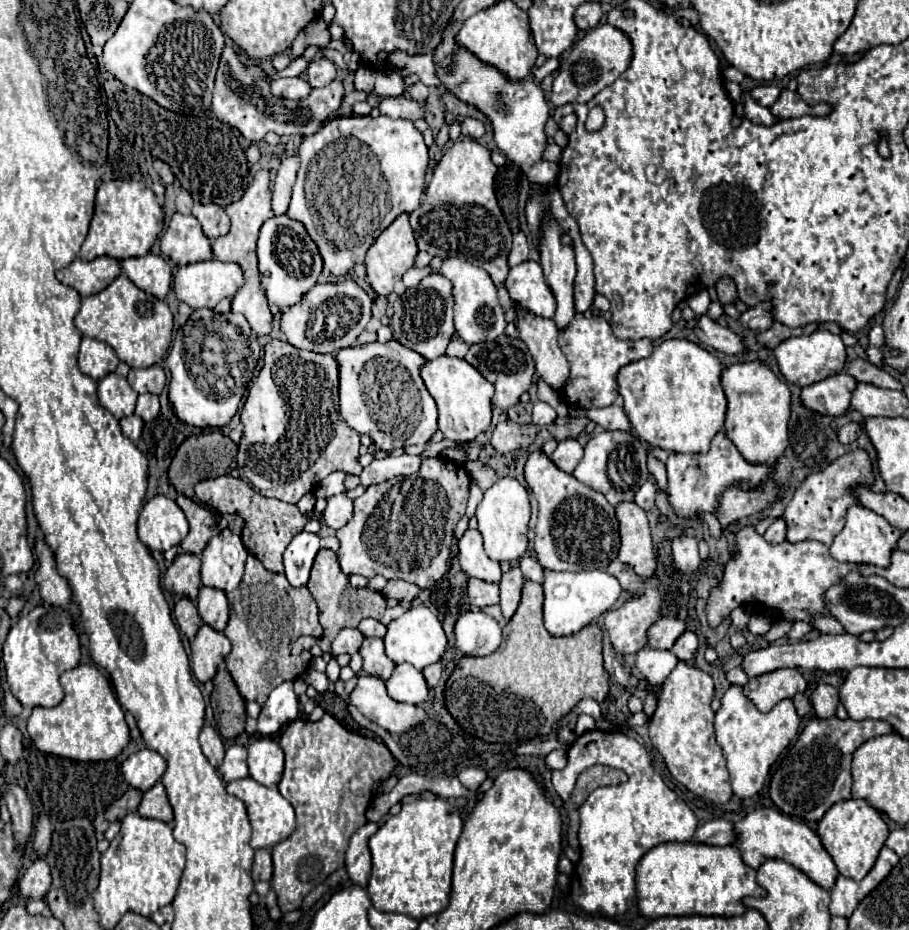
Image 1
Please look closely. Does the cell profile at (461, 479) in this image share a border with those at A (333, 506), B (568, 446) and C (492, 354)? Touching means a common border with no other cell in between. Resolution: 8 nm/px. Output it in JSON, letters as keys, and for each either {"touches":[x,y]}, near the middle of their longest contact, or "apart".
{"A":{"touches":[350,520]},"B":"apart","C":"apart"}

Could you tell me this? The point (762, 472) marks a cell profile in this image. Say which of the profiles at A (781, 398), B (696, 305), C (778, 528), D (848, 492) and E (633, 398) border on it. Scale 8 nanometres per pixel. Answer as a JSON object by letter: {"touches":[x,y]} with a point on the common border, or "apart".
{"A":{"touches":[741,453]},"B":"apart","C":"apart","D":"apart","E":{"touches":[697,453]}}

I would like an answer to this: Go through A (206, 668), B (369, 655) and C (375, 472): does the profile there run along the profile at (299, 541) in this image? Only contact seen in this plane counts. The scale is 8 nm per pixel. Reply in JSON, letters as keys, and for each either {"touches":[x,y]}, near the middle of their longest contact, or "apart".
{"A":"apart","B":"apart","C":"apart"}

